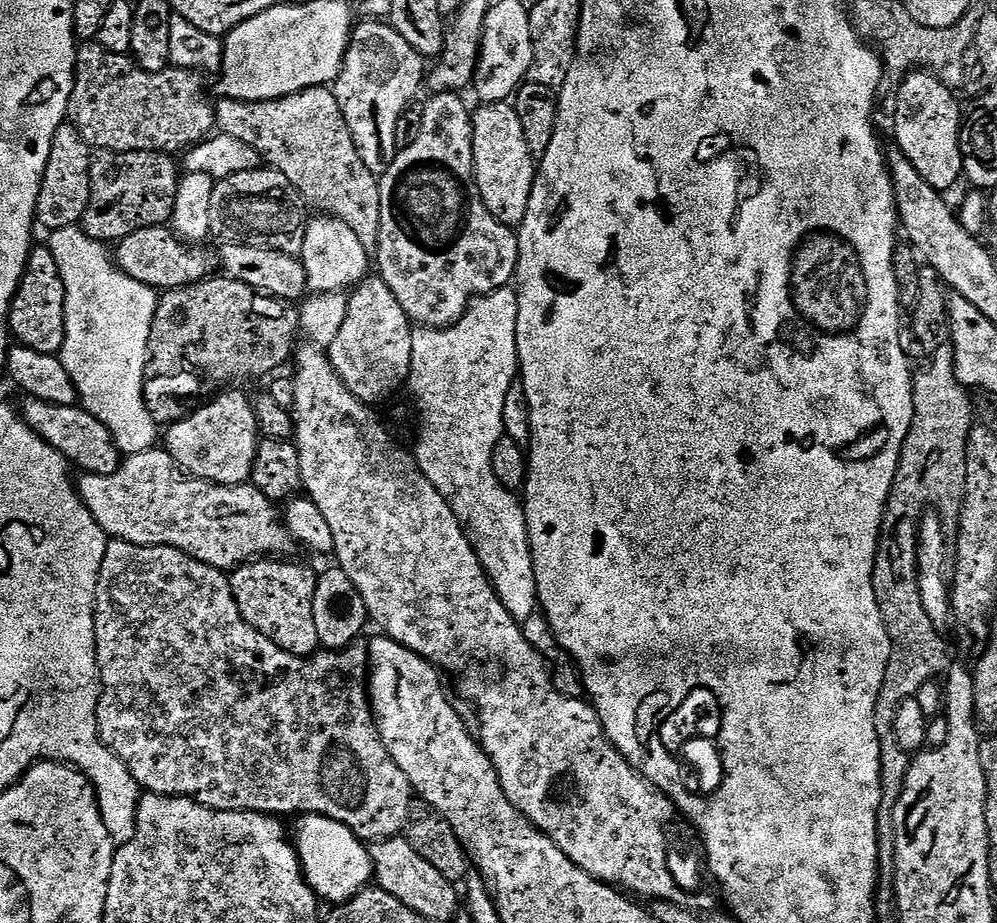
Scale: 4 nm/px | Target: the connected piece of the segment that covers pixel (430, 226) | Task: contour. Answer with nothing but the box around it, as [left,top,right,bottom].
[374,92,520,328]

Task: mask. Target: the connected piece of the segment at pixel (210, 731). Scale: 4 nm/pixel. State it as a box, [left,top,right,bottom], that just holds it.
[96,538,414,842]

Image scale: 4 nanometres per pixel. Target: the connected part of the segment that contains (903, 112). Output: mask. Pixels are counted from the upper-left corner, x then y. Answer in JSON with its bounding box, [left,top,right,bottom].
[895,70,964,193]

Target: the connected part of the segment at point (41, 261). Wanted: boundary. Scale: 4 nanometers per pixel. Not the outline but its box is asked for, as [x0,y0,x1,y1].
[8,246,66,356]

